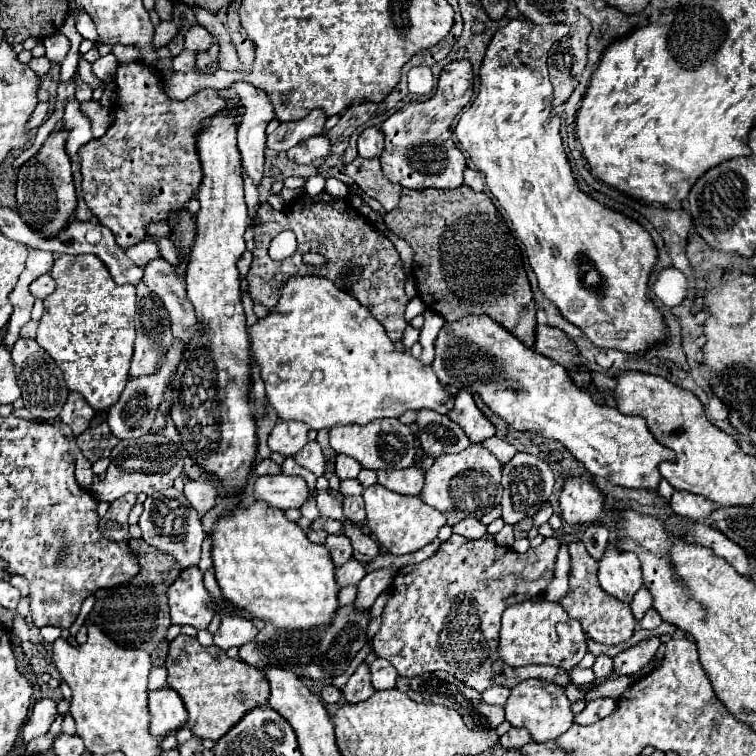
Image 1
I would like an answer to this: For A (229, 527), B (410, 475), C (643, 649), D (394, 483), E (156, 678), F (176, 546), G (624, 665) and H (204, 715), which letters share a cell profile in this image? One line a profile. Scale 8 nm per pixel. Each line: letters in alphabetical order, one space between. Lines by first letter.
A
B D
C G
E
F
H

